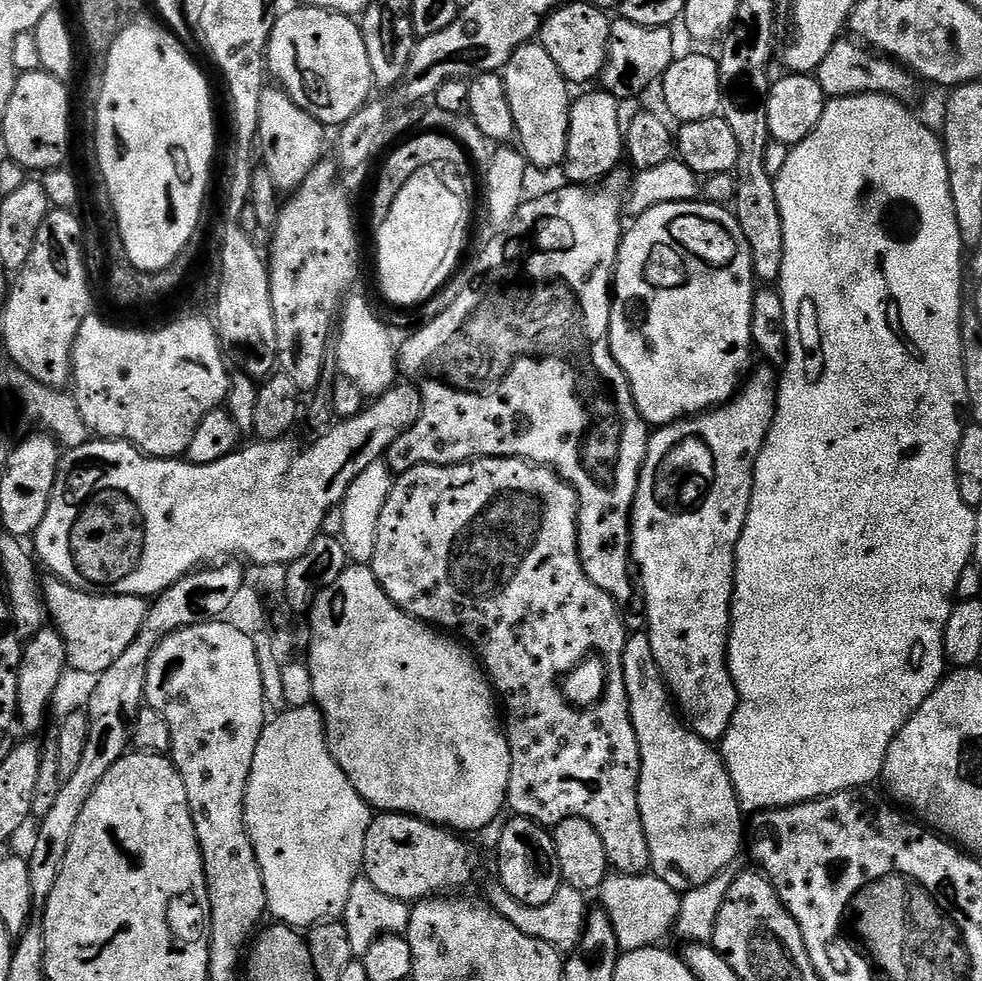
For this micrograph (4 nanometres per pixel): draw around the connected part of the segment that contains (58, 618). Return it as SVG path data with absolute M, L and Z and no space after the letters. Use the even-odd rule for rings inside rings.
M55 578L45 579L42 591L47 619L64 639L68 668L91 678L99 677L101 672L114 666L126 646L134 642L150 607L149 601L142 596L102 596L83 592Z

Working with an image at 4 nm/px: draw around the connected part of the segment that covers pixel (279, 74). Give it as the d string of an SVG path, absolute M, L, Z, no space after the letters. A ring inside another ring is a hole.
M303 6L292 8L289 12L281 11L269 36L266 55L271 79L276 79L273 81L284 89L284 93L320 124L343 126L371 101L368 99L372 96L374 81L370 70L370 54L366 54L364 29L351 16L343 16L341 12L331 12L325 8Z

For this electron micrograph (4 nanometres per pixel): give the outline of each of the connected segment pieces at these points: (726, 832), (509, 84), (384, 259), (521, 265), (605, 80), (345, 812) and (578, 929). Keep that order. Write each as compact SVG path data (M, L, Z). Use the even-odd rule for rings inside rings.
M633 631L629 635L624 647L622 666L624 667L624 681L626 682L626 694L628 695L628 709L630 710L630 718L634 726L634 734L638 738L638 746L640 747L640 813L642 814L642 826L646 830L646 842L650 850L650 868L658 878L671 886L674 891L683 894L692 888L706 886L706 882L710 882L710 878L718 878L718 874L729 871L733 867L731 864L735 862L736 855L739 854L740 848L742 852L746 844L746 816L736 797L736 791L732 785L728 767L724 765L723 755L708 741L703 740L698 733L692 731L678 715L677 709L670 699L670 693L665 685L664 677L660 674L660 667L656 665L652 648L648 645L647 631Z
M539 42L523 44L502 70L506 98L510 98L510 114L514 114L515 139L533 169L556 168L564 163L573 97L568 96L570 85L554 66L554 58L546 54Z
M423 168L402 186L386 222L382 222L376 231L376 272L380 275L380 288L392 304L401 304L408 308L411 304L420 304L428 300L448 279L464 252L464 239L468 236L468 204L439 176L436 168Z
M617 170L607 177L606 185L608 188L597 187L593 190L588 186L567 186L568 188L560 188L557 192L548 192L545 196L536 196L525 199L524 205L518 210L518 214L514 214L514 218L506 225L484 249L480 252L480 257L476 260L476 268L480 273L457 294L452 300L449 308L444 308L429 324L424 324L405 344L401 343L398 348L398 372L401 377L404 376L409 385L415 388L420 397L420 416L412 423L411 428L407 432L401 434L394 443L388 448L386 453L386 464L393 473L399 474L410 470L419 464L463 464L466 460L478 460L481 456L515 456L517 460L526 460L533 464L542 464L545 468L551 468L576 491L576 497L580 503L580 513L576 515L576 548L580 552L580 564L584 567L590 578L590 582L594 582L594 586L598 586L602 590L606 590L606 594L610 594L616 599L616 603L620 606L626 606L632 600L632 592L634 596L634 568L630 563L630 521L632 518L632 503L636 497L638 490L638 478L640 477L640 467L644 464L644 455L648 449L648 437L650 435L649 425L645 424L644 419L638 414L634 404L625 403L624 416L620 413L620 391L623 393L626 388L626 381L623 372L616 364L616 359L612 357L610 350L610 342L608 341L608 331L610 330L610 314L612 313L612 298L614 295L614 273L616 271L616 259L620 253L620 242L626 231L626 220L622 215L622 193L626 188L626 176L624 180L623 171Z
M623 18L613 19L606 66L600 71L599 78L603 91L609 92L621 102L627 102L642 95L652 83L653 87L663 80L666 70L678 52L672 31L671 27L651 28L638 26L638 22Z
M315 705L298 706L265 723L251 762L244 799L244 824L255 848L268 903L267 915L289 928L307 930L314 924L344 915L350 886L364 867L364 847L373 809L354 790L346 774L334 762L324 734L324 717Z
M492 882L488 888L486 903L489 908L493 908L506 922L510 922L516 929L522 930L522 934L530 934L530 938L538 938L546 942L556 952L567 954L578 946L582 938L584 924L588 920L590 911L589 897L585 893L574 890L574 886L561 883L558 894L546 902L546 906L526 906L518 902L518 898L511 896L505 888L498 882Z

